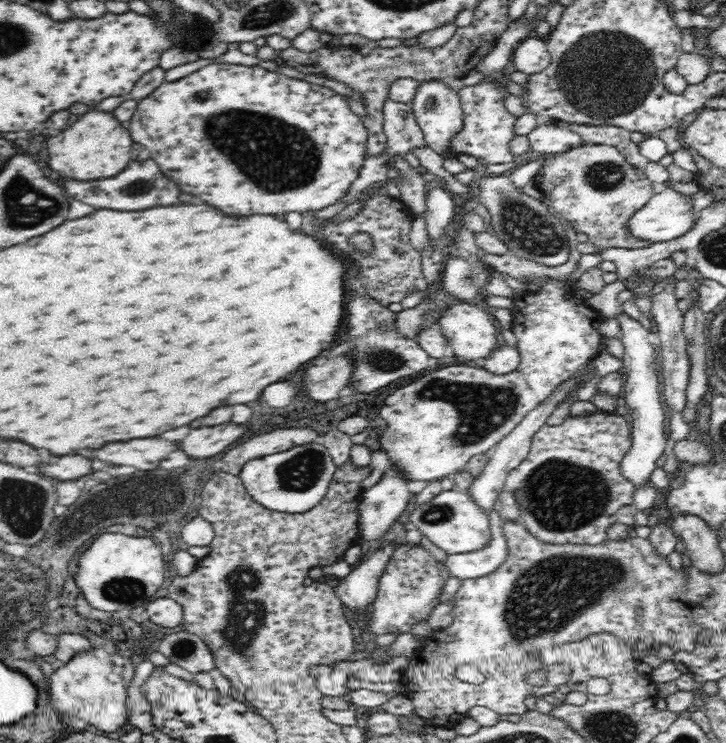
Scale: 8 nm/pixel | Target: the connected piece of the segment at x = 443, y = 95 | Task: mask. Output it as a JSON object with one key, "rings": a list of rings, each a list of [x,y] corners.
{"rings":[[[444,80],[424,81],[420,84],[414,100],[412,100],[413,115],[424,133],[425,144],[445,158],[457,158],[452,151],[452,142],[454,136],[462,132],[464,128],[464,109],[462,108],[459,95],[452,92],[446,85]]]}

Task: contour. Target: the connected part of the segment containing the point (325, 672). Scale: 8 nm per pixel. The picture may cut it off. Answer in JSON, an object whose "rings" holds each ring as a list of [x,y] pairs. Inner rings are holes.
{"rings":[[[342,659],[329,665],[317,664],[314,670],[318,670],[318,674],[311,674],[322,692],[323,696],[346,698],[349,689],[346,687],[346,680],[353,672],[351,659]]]}

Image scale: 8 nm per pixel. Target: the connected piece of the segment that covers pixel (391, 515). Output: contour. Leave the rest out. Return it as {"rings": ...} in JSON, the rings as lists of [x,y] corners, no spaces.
{"rings":[[[392,464],[376,482],[363,489],[359,505],[359,522],[362,539],[372,540],[387,531],[408,506],[413,492],[408,489],[410,477]]]}

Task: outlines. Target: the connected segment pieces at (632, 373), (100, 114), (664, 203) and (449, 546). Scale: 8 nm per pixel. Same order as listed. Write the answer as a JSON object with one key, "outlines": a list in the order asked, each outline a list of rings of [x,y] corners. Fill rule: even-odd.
{"outlines":[[[[620,311],[615,319],[619,324],[618,337],[624,345],[624,368],[626,368],[626,379],[622,386],[626,407],[629,410],[631,427],[631,445],[628,452],[625,452],[619,471],[621,475],[635,488],[646,486],[650,482],[650,476],[656,470],[656,460],[666,448],[666,438],[664,437],[664,418],[668,417],[666,408],[662,403],[660,393],[658,393],[658,380],[654,369],[654,348],[648,340],[650,330],[646,329],[638,319],[630,316],[626,311]]],[[[90,108],[68,130],[48,140],[50,166],[58,170],[62,176],[70,176],[78,180],[116,176],[116,172],[122,172],[128,166],[132,156],[132,138],[126,130],[120,128],[122,124],[116,120],[112,112]]],[[[670,187],[659,194],[653,194],[648,202],[634,212],[634,216],[626,221],[626,233],[638,240],[646,240],[646,243],[669,242],[669,240],[683,236],[692,228],[699,219],[699,214],[691,211],[689,197],[672,191]]],[[[456,488],[443,490],[430,502],[416,504],[409,514],[409,521],[430,542],[449,555],[478,550],[490,540],[489,515],[479,508],[466,492]]]]}

